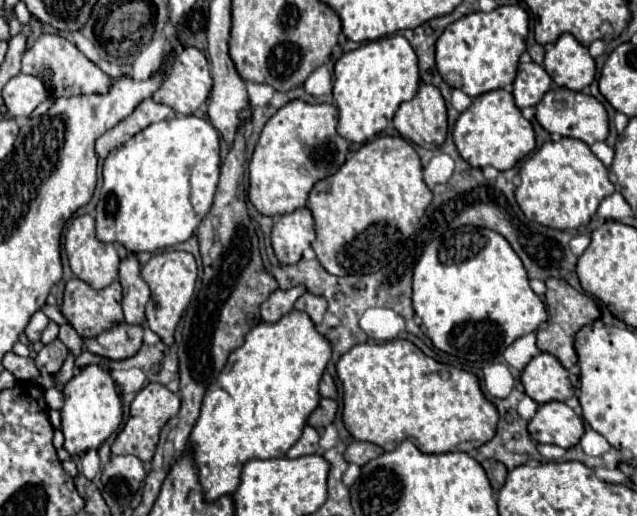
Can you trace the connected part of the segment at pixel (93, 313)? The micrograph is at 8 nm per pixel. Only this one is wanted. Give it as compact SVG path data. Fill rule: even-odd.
M71 278L65 284L61 312L65 314L65 318L69 320L69 324L77 330L77 334L81 338L95 338L101 332L113 328L115 324L121 324L121 320L123 320L123 312L121 312L121 284L113 282L107 288L95 290L89 284L85 284L83 280Z

